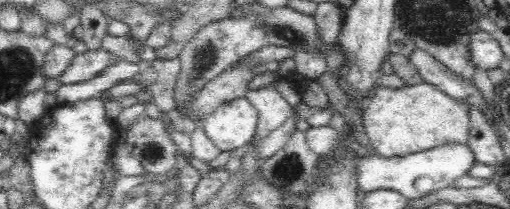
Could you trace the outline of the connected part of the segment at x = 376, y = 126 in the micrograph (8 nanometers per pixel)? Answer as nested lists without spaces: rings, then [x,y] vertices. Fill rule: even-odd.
[[[425,81],[401,88],[379,87],[361,115],[370,144],[385,158],[429,150],[447,142],[467,143],[470,135],[470,108]]]

